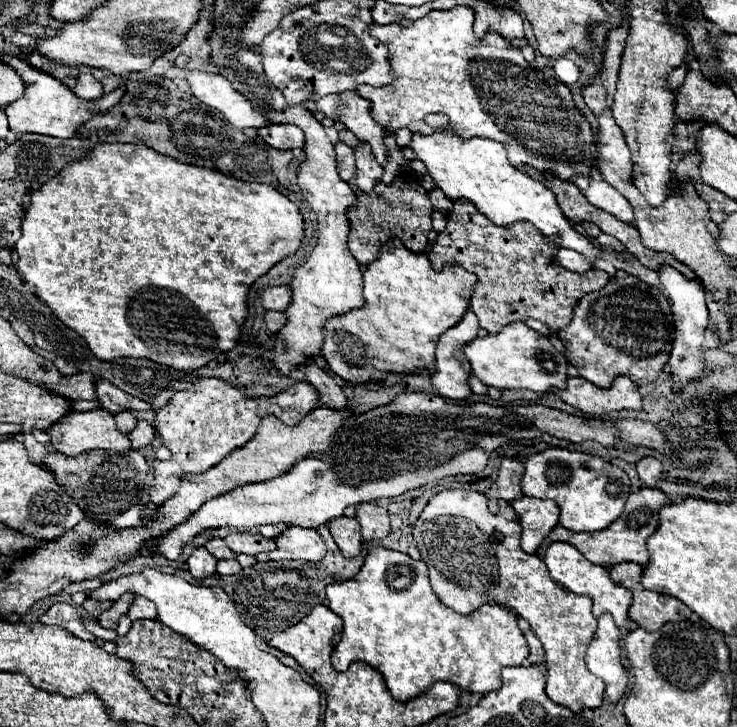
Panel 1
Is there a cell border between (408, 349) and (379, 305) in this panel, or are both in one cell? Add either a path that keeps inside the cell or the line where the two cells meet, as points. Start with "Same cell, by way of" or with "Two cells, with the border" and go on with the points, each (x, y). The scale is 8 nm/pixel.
Same cell, by way of (393, 332)

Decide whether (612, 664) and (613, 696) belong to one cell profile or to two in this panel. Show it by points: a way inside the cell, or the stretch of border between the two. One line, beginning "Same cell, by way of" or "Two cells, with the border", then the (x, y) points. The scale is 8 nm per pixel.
Same cell, by way of (614, 680)

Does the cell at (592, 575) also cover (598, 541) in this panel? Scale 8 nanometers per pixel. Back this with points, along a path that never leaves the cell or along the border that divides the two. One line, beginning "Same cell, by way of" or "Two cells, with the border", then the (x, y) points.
Two cells, with the border (542, 558), (550, 544), (565, 542), (577, 548), (586, 560), (609, 569)

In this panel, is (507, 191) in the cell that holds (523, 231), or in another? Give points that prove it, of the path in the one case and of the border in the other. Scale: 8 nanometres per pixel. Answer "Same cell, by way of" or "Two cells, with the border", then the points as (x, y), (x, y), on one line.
Two cells, with the border (469, 200), (494, 224), (510, 227), (512, 224), (528, 221), (538, 228), (544, 236), (558, 236), (560, 246)

